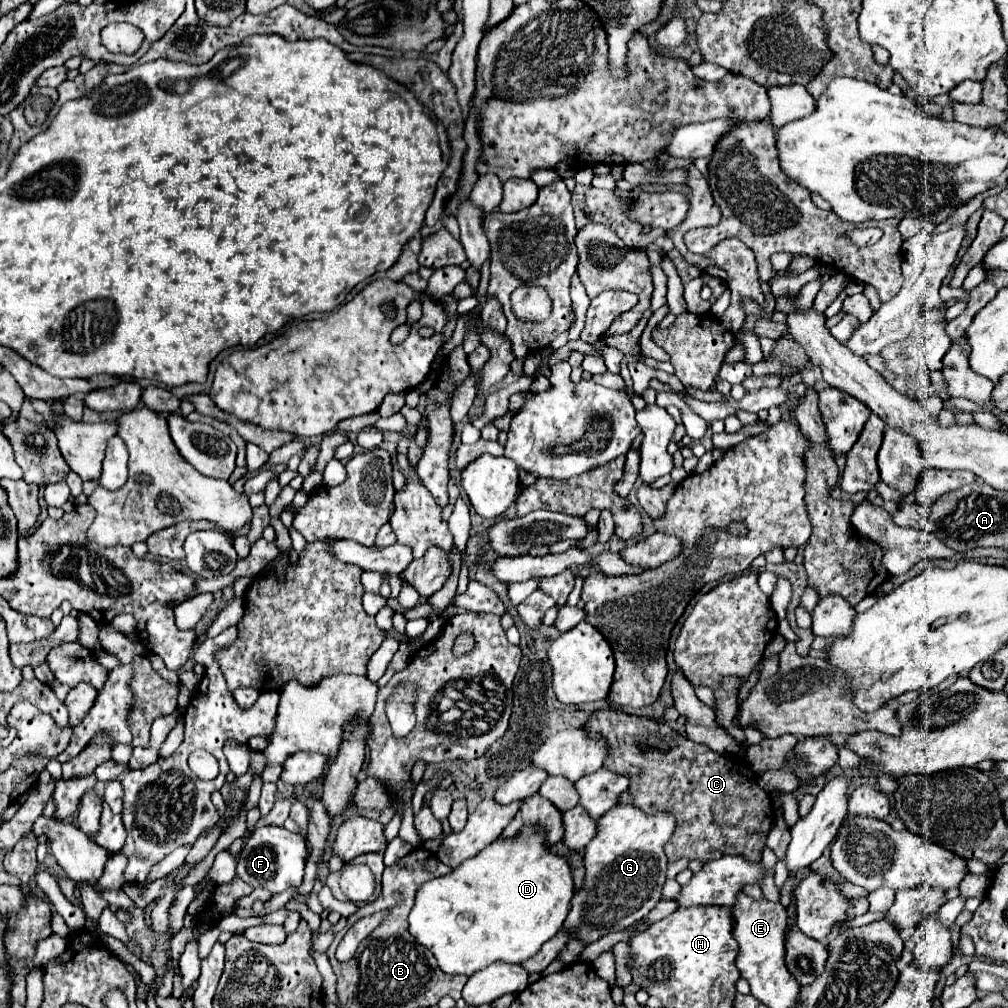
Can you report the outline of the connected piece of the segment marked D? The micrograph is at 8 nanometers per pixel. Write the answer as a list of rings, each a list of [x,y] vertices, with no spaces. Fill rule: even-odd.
[[[524,828],[524,836],[520,836],[520,840],[514,840],[512,844],[500,844],[500,840],[496,840],[474,858],[464,860],[444,878],[434,878],[422,884],[416,892],[416,904],[408,916],[408,930],[434,954],[442,972],[472,976],[472,972],[486,968],[496,960],[520,964],[534,956],[540,946],[562,928],[572,894],[574,886],[568,862],[562,856],[550,854],[536,830]]]

